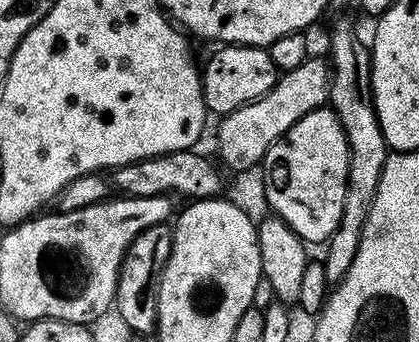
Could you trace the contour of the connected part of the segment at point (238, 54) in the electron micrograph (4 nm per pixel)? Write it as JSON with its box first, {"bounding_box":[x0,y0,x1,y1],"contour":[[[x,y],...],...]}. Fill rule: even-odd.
{"bounding_box":[201,45,280,117],"contour":[[[222,45],[210,60],[206,67],[201,68],[202,92],[206,102],[207,112],[221,117],[232,113],[264,97],[274,88],[274,82],[278,80],[280,72],[276,65],[272,65],[272,57],[265,47],[243,47],[241,45]]]}

